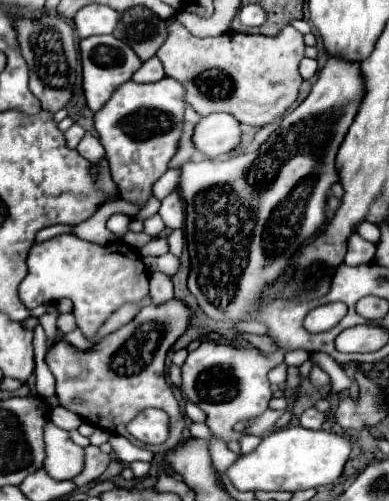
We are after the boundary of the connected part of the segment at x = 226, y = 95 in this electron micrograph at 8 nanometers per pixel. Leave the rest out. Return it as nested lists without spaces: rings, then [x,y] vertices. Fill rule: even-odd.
[[[175,21],[168,23],[166,42],[158,50],[158,58],[166,70],[166,76],[176,78],[186,88],[186,102],[200,114],[208,116],[212,112],[228,112],[240,124],[250,126],[264,126],[274,118],[280,118],[286,108],[298,98],[298,88],[302,84],[302,76],[298,74],[299,63],[305,57],[306,45],[302,34],[290,26],[286,26],[276,36],[262,36],[262,34],[240,34],[240,32],[226,32],[216,38],[196,38],[186,34],[184,26]]]

